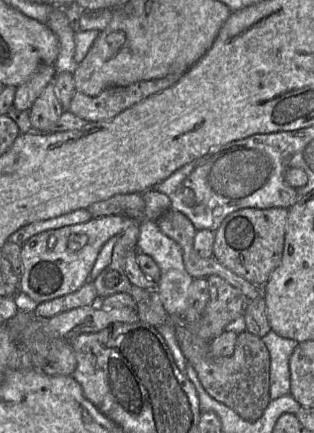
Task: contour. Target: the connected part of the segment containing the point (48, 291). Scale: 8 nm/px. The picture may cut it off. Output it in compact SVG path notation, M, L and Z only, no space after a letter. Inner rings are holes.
M123 215L93 217L85 223L47 230L32 236L21 247L23 273L18 292L26 294L37 303L42 303L77 291L89 281L102 246L136 221ZM76 234L87 235L88 241L78 251L73 251L68 243L69 238Z

